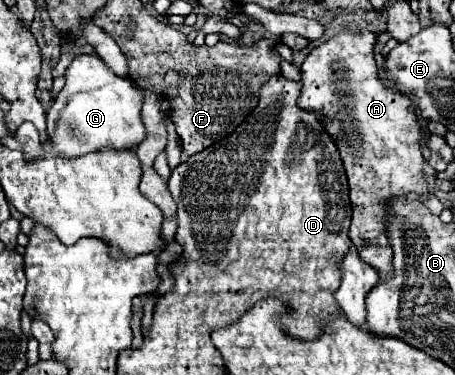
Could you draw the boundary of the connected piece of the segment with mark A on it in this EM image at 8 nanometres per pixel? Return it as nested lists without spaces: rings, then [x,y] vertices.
[[[341,25],[341,31],[323,45],[311,49],[301,67],[301,97],[299,107],[319,113],[325,129],[339,147],[339,155],[349,181],[349,197],[353,221],[349,237],[357,247],[359,257],[373,265],[383,279],[393,275],[393,251],[385,237],[383,203],[405,193],[427,193],[421,151],[421,127],[417,123],[413,103],[397,91],[381,85],[373,45],[377,35],[367,29],[351,29]]]

